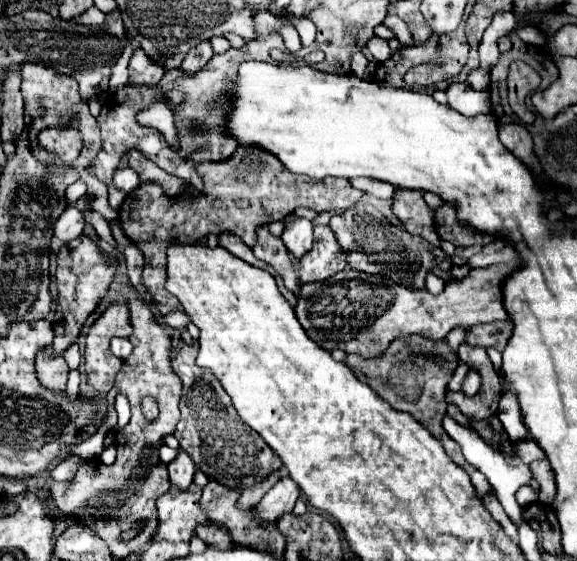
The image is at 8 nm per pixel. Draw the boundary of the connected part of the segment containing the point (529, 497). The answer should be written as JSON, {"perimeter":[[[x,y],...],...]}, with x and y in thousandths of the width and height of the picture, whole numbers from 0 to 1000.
{"perimeter":[[[917,865],[901,868],[894,881],[894,891],[905,906],[917,902],[920,897],[932,893],[932,881]]]}

